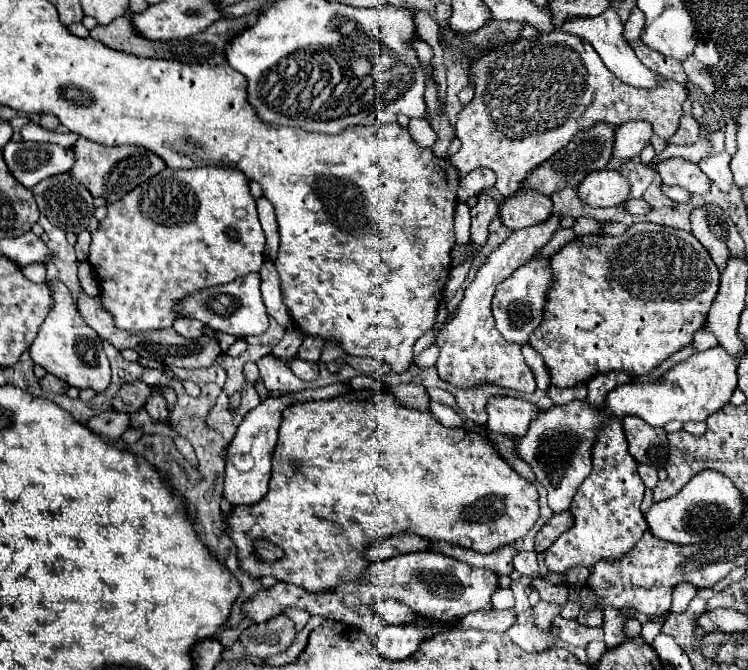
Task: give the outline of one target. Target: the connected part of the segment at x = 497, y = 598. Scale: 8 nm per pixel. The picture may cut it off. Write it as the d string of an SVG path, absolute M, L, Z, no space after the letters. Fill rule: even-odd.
M496 589L492 595L492 607L494 609L512 609L514 607L514 595L510 589Z

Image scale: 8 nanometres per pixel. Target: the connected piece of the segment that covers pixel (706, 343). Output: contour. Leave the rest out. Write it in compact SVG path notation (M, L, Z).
M700 329L700 331L694 335L694 347L696 347L698 351L706 351L706 349L716 347L716 345L718 345L718 341L716 341L714 333L708 331L708 329Z

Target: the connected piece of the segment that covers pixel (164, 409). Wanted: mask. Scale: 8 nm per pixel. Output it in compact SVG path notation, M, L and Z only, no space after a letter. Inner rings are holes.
M152 387L152 395L146 401L146 411L156 421L164 421L168 417L168 405L166 405L166 399L158 387Z

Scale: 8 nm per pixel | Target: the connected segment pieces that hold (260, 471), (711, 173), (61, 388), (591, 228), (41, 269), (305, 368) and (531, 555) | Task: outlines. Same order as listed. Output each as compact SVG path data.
M332 383L320 389L306 389L306 391L298 391L280 399L272 399L268 397L266 401L262 401L258 407L254 407L244 421L238 425L238 431L232 439L232 443L228 445L226 451L226 481L224 481L224 497L232 503L232 505L250 505L250 503L258 503L266 493L268 493L268 481L270 481L270 467L272 467L272 451L276 445L274 433L278 431L278 417L284 409L284 405L290 403L298 403L298 401L316 401L316 399L332 399L338 397L342 393L346 393L350 389L348 383Z
M722 151L722 153L712 153L710 157L704 157L698 163L700 169L720 187L720 191L728 191L732 185L732 171L728 167L730 159L732 157L726 151Z
M46 375L40 379L40 385L44 391L54 391L54 393L66 393L68 391L68 383L58 379L56 375Z
M580 217L576 223L574 223L574 233L576 235L592 235L592 233L598 233L600 231L600 221L596 219L590 219L590 217Z
M33 263L21 267L21 271L26 278L34 283L43 283L46 280L46 266L42 263Z
M294 359L294 361L290 361L290 369L302 381L314 381L318 377L318 365L312 361L308 363L304 359Z
M518 551L518 555L512 559L512 565L522 575L534 575L538 571L536 553L534 551Z

